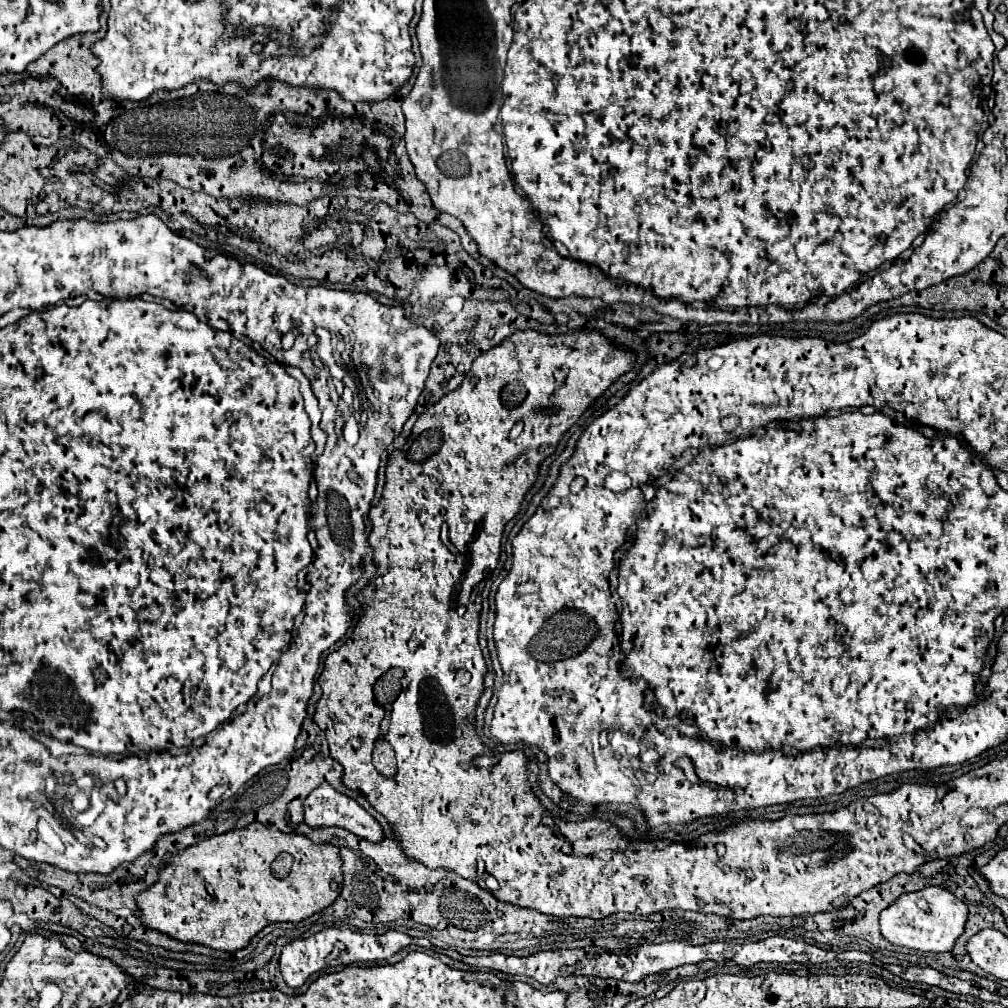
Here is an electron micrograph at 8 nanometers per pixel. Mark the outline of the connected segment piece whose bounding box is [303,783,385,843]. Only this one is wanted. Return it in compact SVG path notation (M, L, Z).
M323 783L303 803L309 827L343 827L369 843L385 839L383 827L351 797Z

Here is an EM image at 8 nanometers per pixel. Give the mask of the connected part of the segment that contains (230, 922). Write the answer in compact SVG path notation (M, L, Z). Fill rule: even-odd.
M251 823L243 829L203 839L181 851L179 857L161 871L159 881L147 891L139 893L135 901L139 905L141 921L151 929L167 933L169 937L179 941L201 943L221 951L237 951L243 949L249 939L269 923L301 921L329 907L341 893L341 883L341 857L335 845L313 843L305 835L283 833L277 827ZM281 851L287 851L295 857L293 869L287 879L275 879L269 869Z

